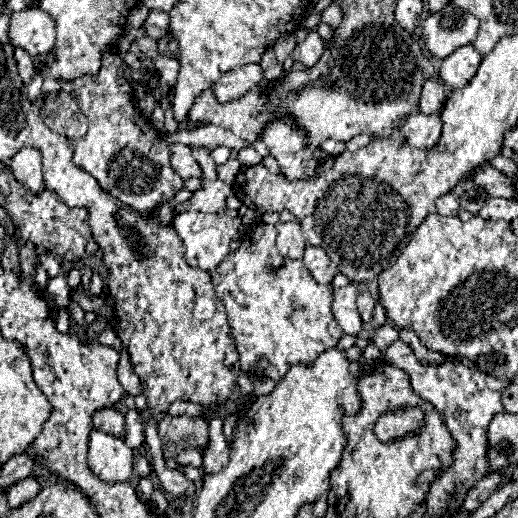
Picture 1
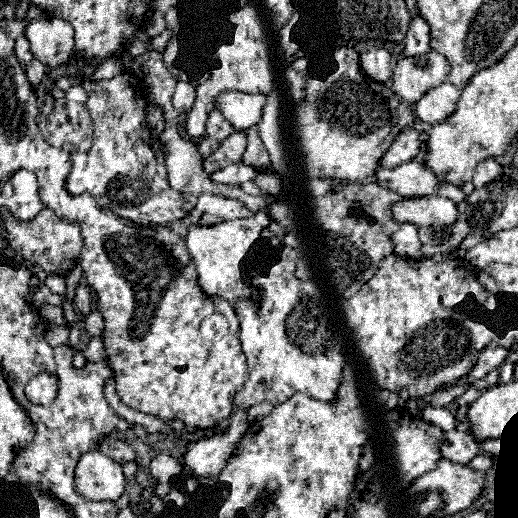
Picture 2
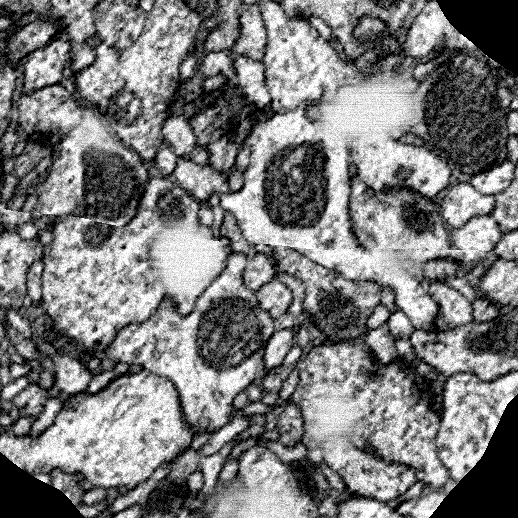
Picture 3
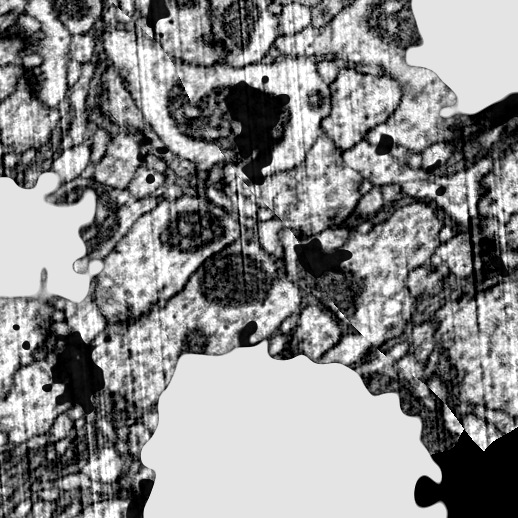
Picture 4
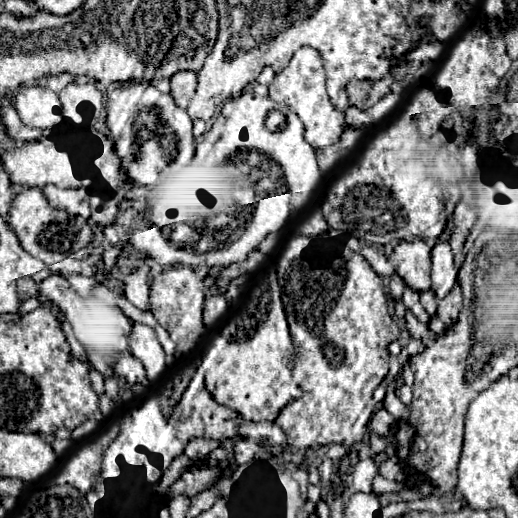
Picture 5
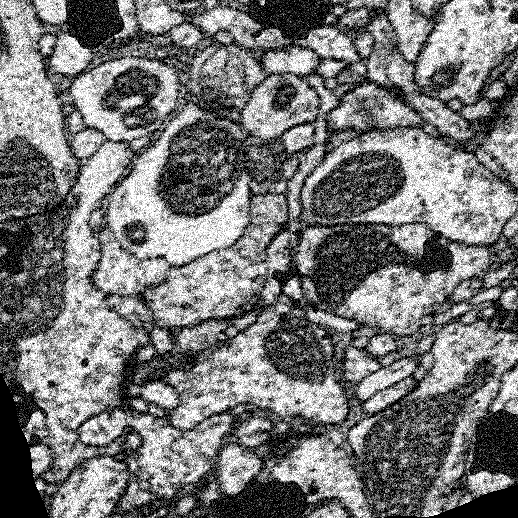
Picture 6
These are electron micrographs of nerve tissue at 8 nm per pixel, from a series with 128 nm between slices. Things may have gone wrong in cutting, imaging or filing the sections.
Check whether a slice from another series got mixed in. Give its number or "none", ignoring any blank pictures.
none

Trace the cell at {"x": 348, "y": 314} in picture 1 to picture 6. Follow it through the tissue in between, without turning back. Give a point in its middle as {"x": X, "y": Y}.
{"x": 292, "y": 58}

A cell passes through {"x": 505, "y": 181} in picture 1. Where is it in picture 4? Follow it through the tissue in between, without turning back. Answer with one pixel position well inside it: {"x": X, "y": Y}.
{"x": 172, "y": 86}

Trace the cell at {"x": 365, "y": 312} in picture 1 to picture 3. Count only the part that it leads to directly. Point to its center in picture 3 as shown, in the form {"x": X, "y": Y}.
{"x": 273, "y": 382}

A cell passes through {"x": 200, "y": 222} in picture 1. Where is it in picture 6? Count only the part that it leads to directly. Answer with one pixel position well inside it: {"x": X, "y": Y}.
{"x": 398, "y": 175}

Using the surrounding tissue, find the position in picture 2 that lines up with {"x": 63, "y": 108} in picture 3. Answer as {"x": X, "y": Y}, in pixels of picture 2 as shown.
{"x": 63, "y": 231}

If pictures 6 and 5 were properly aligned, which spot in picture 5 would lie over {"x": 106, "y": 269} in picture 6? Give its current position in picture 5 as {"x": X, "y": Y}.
{"x": 302, "y": 78}

